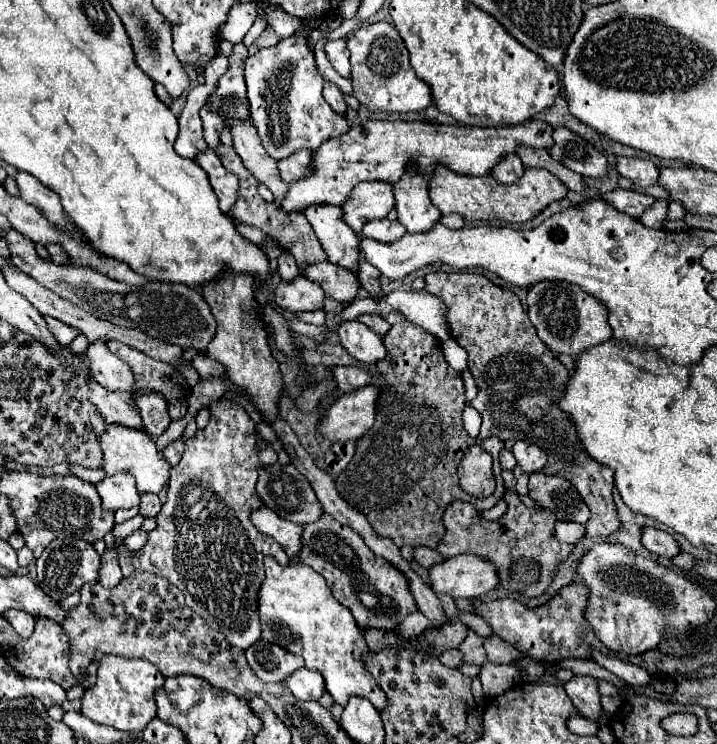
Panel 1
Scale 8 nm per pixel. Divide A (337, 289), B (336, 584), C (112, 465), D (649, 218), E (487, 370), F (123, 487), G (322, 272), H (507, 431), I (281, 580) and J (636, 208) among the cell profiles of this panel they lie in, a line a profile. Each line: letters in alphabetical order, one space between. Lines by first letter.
A G
B
C
D
E H
F
I
J

